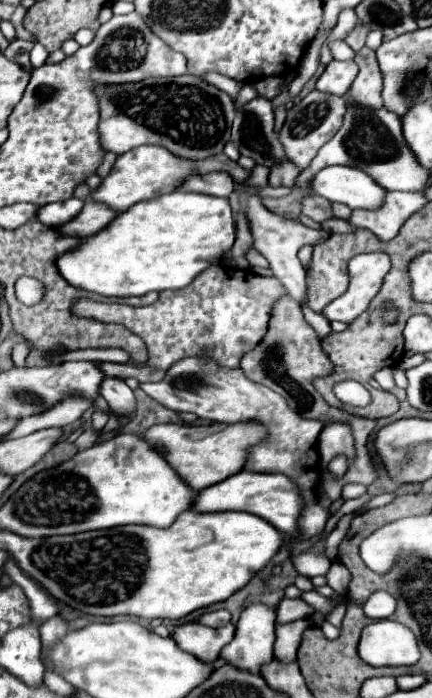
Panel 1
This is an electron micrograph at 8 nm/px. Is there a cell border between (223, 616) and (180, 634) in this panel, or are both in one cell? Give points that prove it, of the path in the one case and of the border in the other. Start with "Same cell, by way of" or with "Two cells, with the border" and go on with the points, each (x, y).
Two cells, with the border (197, 622), (200, 622), (202, 625), (213, 628), (222, 627), (222, 625), (231, 622)

